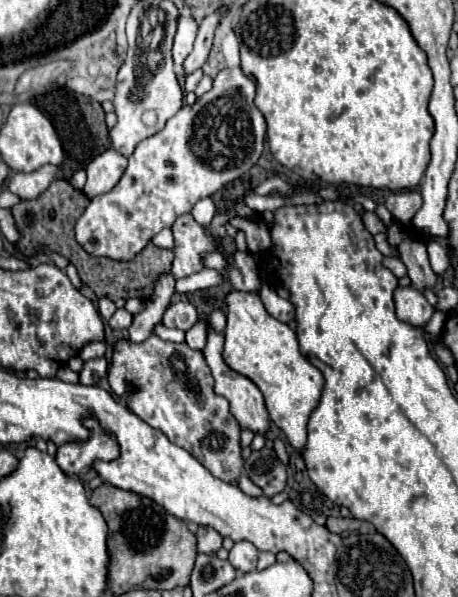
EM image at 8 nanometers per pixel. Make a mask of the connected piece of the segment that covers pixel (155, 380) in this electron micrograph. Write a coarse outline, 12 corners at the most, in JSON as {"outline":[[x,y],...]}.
{"outline":[[120,339],[108,383],[214,477],[240,425],[200,351]]}

